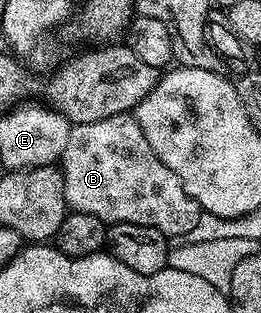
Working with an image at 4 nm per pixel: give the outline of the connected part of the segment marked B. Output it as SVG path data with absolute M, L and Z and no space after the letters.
M131 113L74 126L61 168L68 210L97 215L97 219L111 225L137 223L153 227L168 239L183 239L197 224L199 204L187 194L183 181L157 159L145 131Z

